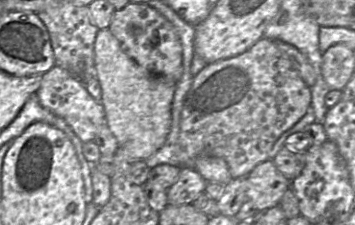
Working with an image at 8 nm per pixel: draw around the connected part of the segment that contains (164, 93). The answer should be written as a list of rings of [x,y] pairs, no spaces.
[[[109,28],[99,29],[94,43],[95,74],[101,85],[106,123],[124,158],[146,160],[165,143],[171,128],[171,107],[177,82],[154,75],[130,58]]]

